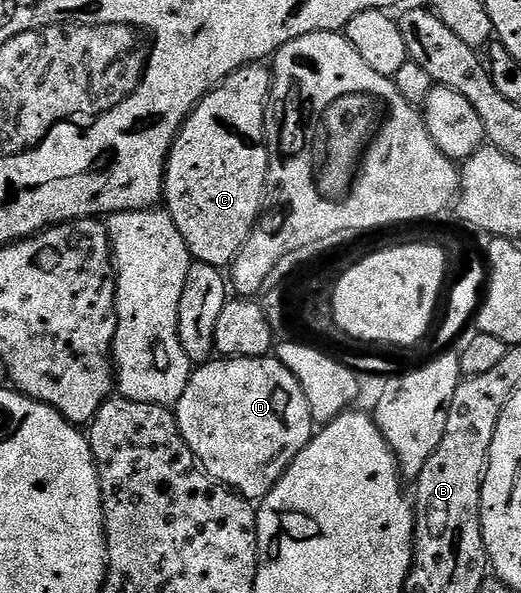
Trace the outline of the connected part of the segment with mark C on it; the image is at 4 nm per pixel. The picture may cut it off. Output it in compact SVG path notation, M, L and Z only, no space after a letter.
M254 64L239 68L227 76L189 114L165 162L163 206L169 211L179 236L196 261L218 268L232 267L237 253L251 236L267 202L269 147L265 141L265 112L269 104L271 70L268 65Z

